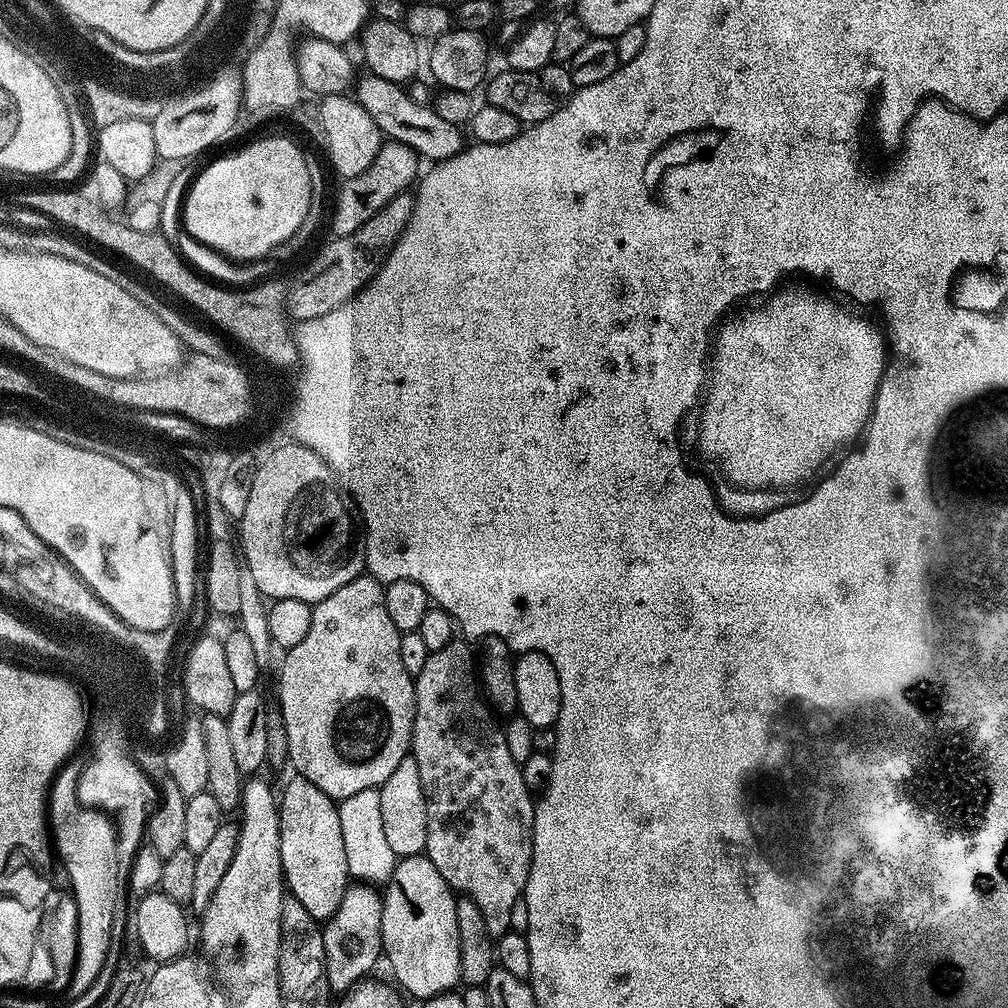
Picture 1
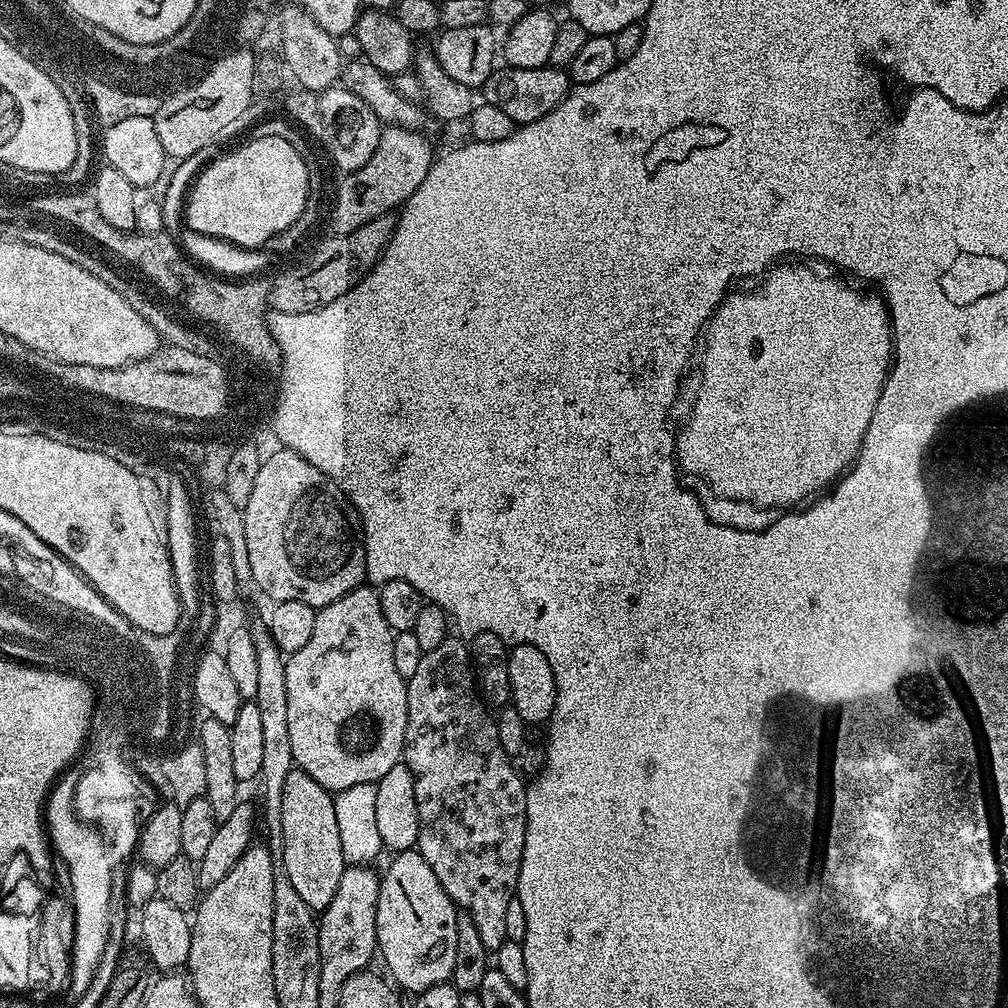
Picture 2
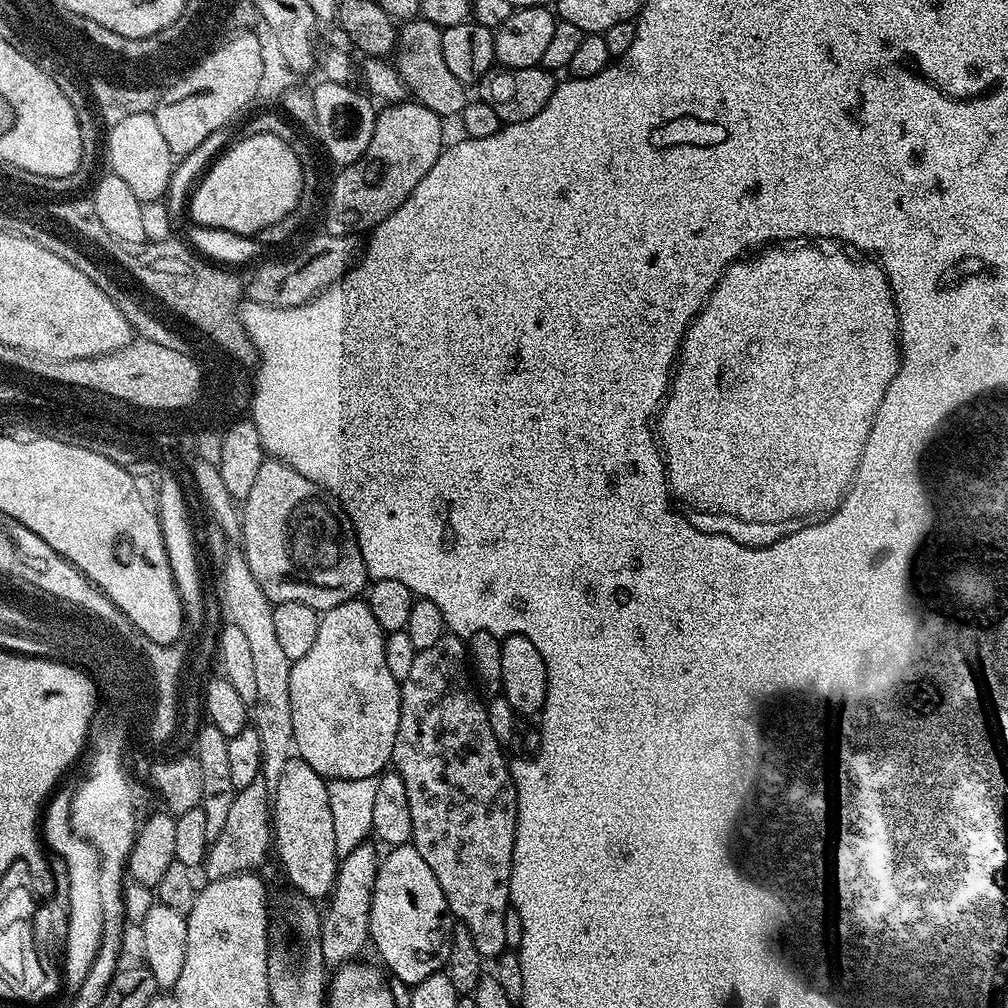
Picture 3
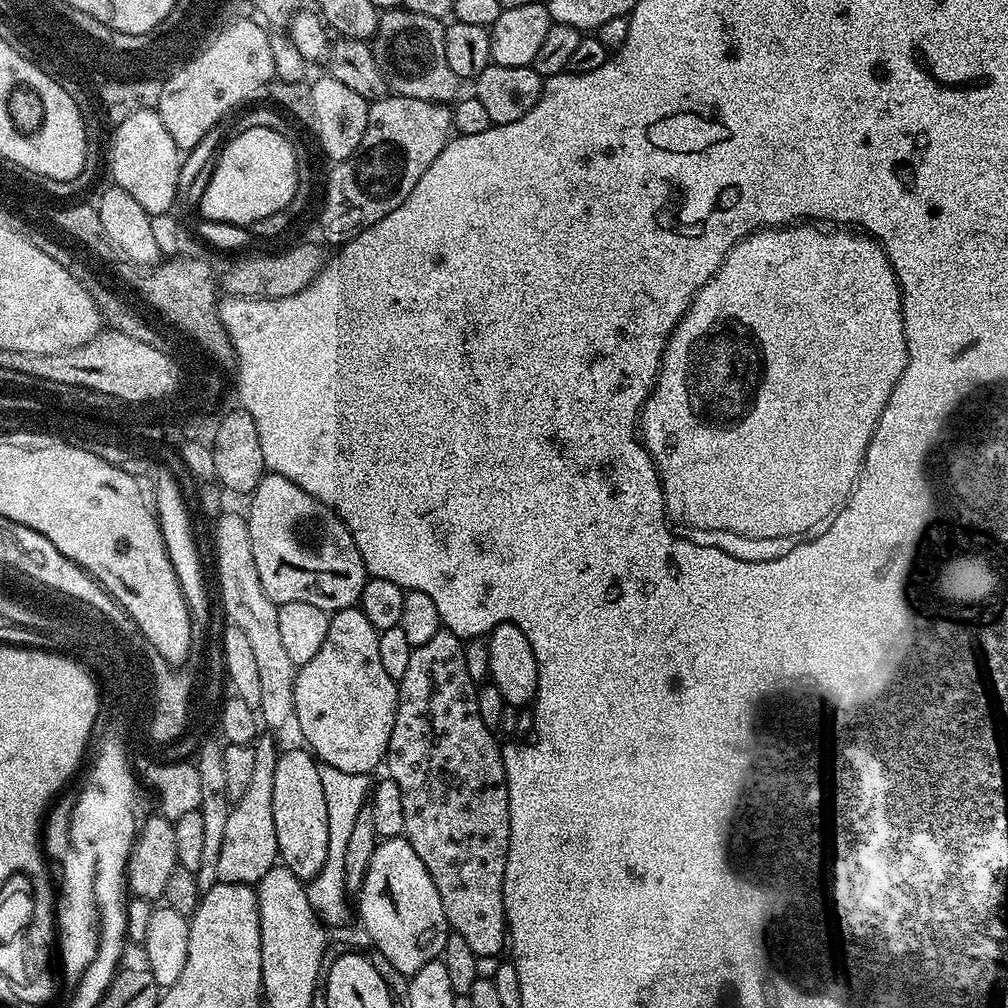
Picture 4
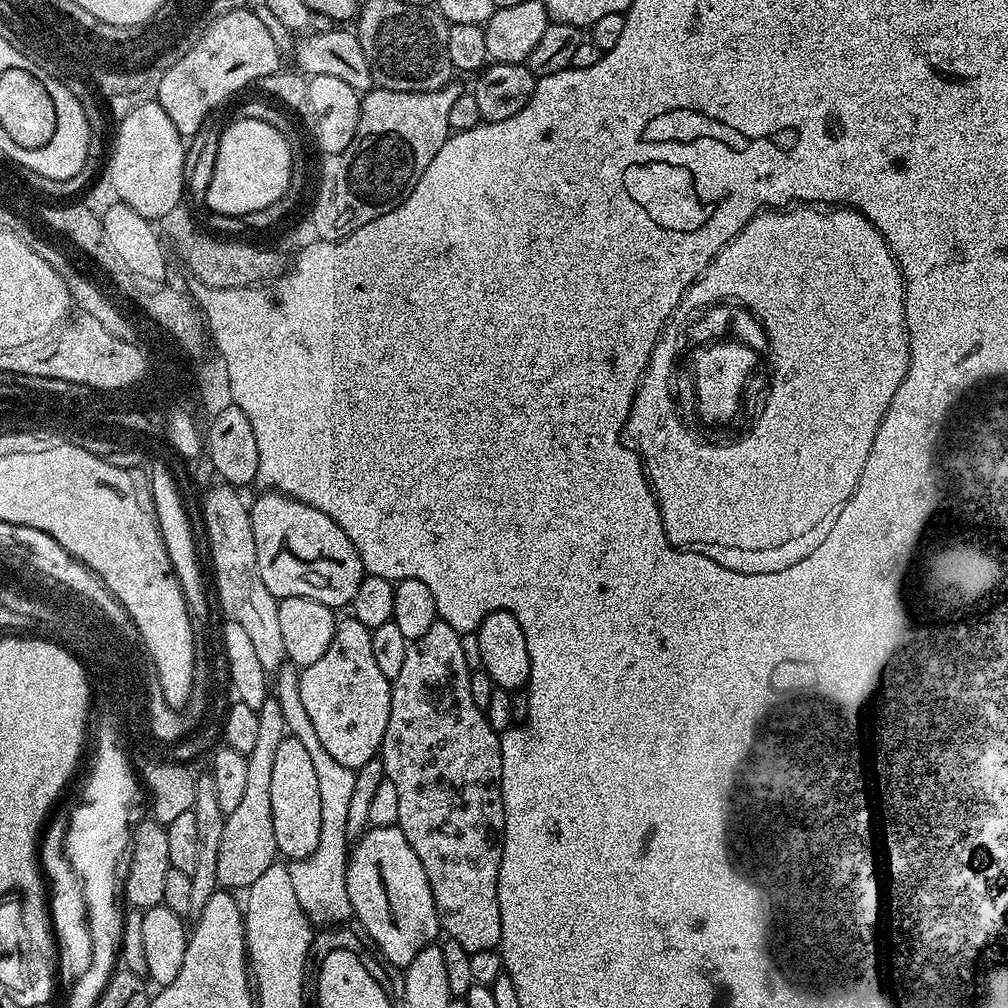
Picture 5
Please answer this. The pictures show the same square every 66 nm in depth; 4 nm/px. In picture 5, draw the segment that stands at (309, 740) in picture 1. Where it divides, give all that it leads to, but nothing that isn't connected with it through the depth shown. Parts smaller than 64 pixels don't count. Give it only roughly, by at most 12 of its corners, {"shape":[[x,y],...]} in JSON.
{"shape":[[341,619],[300,672],[322,746],[342,766],[379,757],[392,681],[372,629]]}

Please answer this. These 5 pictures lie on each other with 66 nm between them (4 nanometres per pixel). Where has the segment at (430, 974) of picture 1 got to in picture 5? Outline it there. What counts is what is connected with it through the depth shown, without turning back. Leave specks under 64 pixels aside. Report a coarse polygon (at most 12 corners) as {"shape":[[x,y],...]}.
{"shape":[[399,826],[348,858],[353,917],[403,970],[442,929]]}

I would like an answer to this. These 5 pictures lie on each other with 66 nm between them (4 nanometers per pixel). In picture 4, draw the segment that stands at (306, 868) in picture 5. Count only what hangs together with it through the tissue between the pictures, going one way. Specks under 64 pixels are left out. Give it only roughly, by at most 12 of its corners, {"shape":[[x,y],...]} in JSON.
{"shape":[[320,764],[326,862],[306,887],[320,923],[348,908],[346,845],[374,780]]}

